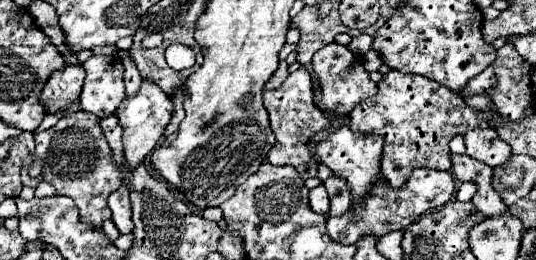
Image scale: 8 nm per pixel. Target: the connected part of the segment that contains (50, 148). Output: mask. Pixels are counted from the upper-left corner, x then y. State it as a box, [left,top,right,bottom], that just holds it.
[21,110,123,228]

